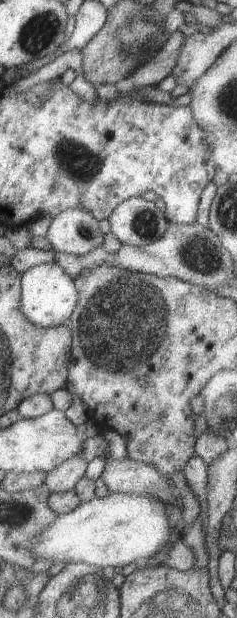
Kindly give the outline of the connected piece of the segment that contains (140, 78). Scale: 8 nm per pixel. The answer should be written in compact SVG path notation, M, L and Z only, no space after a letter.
M178 29L170 35L170 42L161 50L157 57L143 65L133 75L136 87L159 85L164 78L173 74L179 60L180 49L184 46L186 36Z

